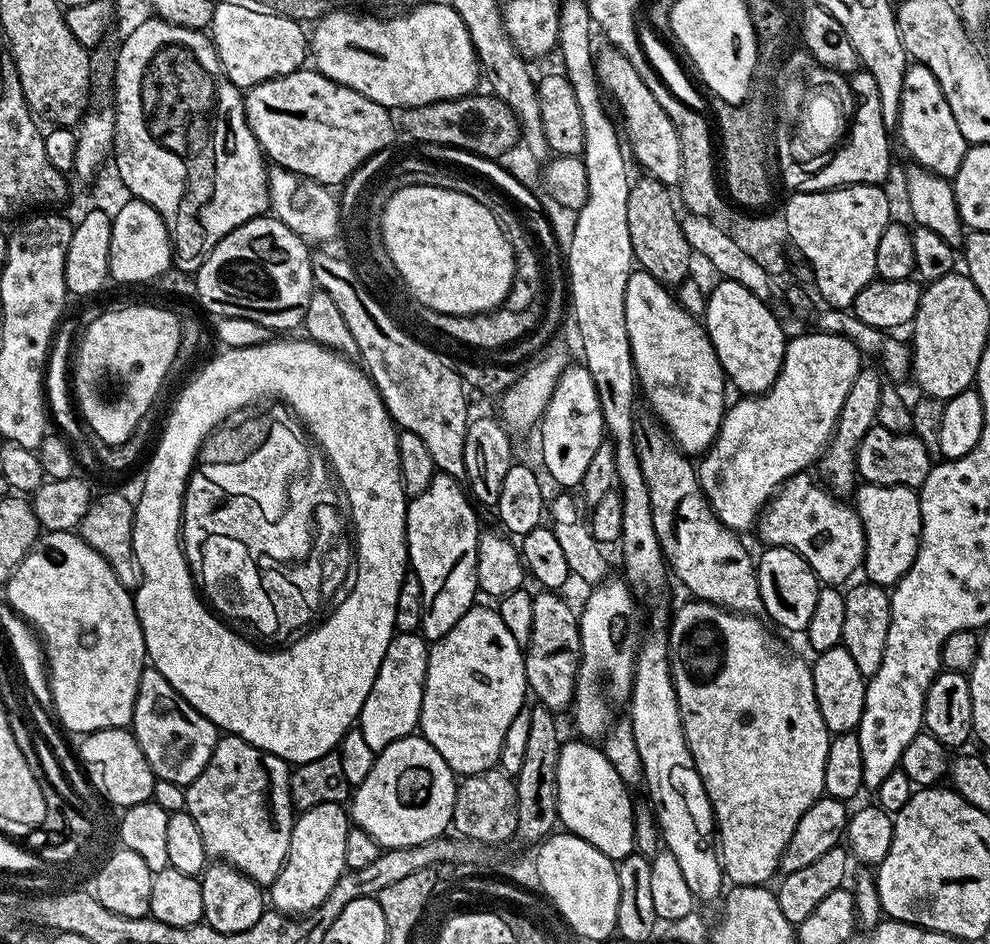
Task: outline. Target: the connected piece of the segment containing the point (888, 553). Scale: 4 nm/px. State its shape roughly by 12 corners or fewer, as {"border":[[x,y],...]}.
{"border":[[864,482],[863,575],[891,589],[914,566],[917,489]]}

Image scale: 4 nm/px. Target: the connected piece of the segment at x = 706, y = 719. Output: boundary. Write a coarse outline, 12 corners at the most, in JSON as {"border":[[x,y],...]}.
{"border":[[693,599],[667,629],[725,877],[825,795],[807,659]]}

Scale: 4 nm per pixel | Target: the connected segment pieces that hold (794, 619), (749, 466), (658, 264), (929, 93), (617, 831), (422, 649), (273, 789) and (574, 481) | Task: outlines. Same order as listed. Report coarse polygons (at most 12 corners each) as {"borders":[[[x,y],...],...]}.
{"borders":[[[794,550],[755,561],[763,615],[803,633],[822,585]],[[854,342],[785,343],[725,411],[698,475],[737,534],[811,469],[860,373]],[[644,176],[627,199],[635,263],[664,287],[694,253],[671,189]],[[926,66],[904,70],[898,133],[913,165],[954,178],[969,150]],[[595,743],[558,754],[559,823],[613,862],[636,824],[620,772]],[[396,632],[358,721],[373,750],[417,731],[429,641]],[[221,735],[184,807],[213,861],[270,886],[290,765]],[[565,367],[538,423],[544,468],[582,482],[605,443],[594,378]]]}

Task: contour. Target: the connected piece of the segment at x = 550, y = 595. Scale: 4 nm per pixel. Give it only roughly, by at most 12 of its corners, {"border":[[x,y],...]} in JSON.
{"border":[[533,595],[524,673],[537,703],[571,707],[580,668],[577,609]]}

